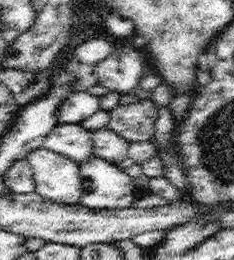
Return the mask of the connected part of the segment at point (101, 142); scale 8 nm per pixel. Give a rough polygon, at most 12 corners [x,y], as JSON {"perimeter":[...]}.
{"perimeter":[[110,127],[94,131],[98,157],[120,165],[132,142]]}

